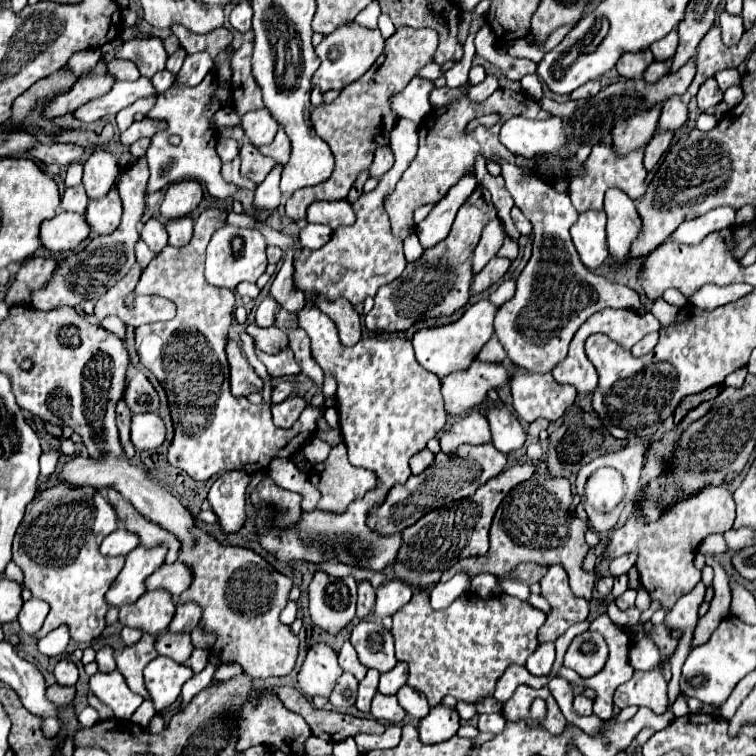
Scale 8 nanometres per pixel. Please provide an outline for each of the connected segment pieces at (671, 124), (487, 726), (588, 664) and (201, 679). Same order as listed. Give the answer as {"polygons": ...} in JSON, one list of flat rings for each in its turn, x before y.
{"polygons":[[[671,96,665,100,661,118,659,118,659,130,677,130,687,122,687,102,683,96]],[[497,712,497,714,481,714,477,728,481,732,495,732,495,734,499,734,505,728,505,722,507,720,505,720,505,716,501,712]],[[583,632,573,638,565,654,565,664,573,668,581,678,591,678,603,670,607,662,607,644,603,636,595,632]],[[207,664,207,668,205,668,203,672,195,674,191,680,187,680,187,682,183,684,183,692,181,692,181,706,179,706,179,710,183,710,183,708,193,700,193,696,197,696,203,688,207,688,207,686,211,684,211,678,213,678,215,670,217,670,217,666]]]}

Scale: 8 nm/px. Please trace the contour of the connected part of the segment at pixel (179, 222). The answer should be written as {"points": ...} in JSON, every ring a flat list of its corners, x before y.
{"points":[[189,216,171,220,171,222,167,222,165,228,169,234,169,246,175,246,175,248,189,244,189,240,193,236,193,220]]}

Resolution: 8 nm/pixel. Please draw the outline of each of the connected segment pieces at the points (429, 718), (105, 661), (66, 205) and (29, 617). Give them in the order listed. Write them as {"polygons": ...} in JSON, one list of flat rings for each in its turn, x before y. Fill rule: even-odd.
{"polygons":[[[439,704,431,708,431,712,419,722,417,732,423,744,439,744,455,736,459,726,461,726,461,718,457,710]],[[105,646,97,652,97,658,95,658,97,666,99,666,99,672,113,672,115,670,115,656,113,656,113,648]],[[83,186,67,188,67,190,63,192,63,198,61,198,61,210,85,214,87,204,89,204,89,198,87,198,87,194,85,194,85,188,83,188]],[[31,598,31,600,27,600,27,602,23,604,23,608,21,608,17,620,19,620,19,624,21,624,21,630,23,630,25,634,33,636,33,634,43,626,47,614,49,614,49,604,43,602,43,600]]]}

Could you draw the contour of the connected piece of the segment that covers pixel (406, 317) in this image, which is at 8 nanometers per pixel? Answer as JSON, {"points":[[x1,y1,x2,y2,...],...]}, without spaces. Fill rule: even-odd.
{"points":[[477,186,473,194,461,204,453,228,445,240,437,246,423,250,417,262,409,262,399,280,379,288,375,294,375,306,365,314,365,326,371,332,407,332,415,322,427,318,445,318,463,308,469,302,469,286,473,282,473,250,479,242,483,224,495,218,495,206,487,188]]}

